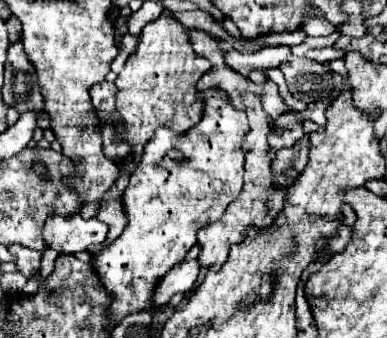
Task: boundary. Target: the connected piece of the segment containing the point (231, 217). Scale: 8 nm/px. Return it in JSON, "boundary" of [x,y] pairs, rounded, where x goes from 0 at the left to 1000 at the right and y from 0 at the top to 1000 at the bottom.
{"boundary":[[[656,272],[625,278],[625,308],[636,314],[636,337],[646,355],[646,391],[630,420],[636,509],[630,509],[625,568],[615,574],[610,592],[599,592],[589,604],[589,615],[579,621],[568,651],[543,657],[522,680],[512,680],[512,722],[522,728],[512,775],[517,775],[517,787],[532,781],[537,793],[553,793],[553,799],[563,799],[584,775],[594,728],[630,710],[630,675],[646,663],[651,669],[698,669],[698,657],[708,657],[713,633],[729,621],[734,586],[739,586],[739,556],[729,556],[708,538],[708,509],[703,509],[703,467],[698,467],[698,432],[693,432],[693,402],[703,391],[713,391],[703,373],[703,349],[677,325],[677,290],[667,290],[667,278],[656,278]]]}

